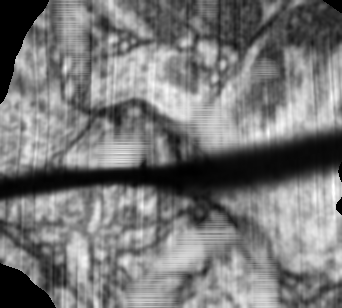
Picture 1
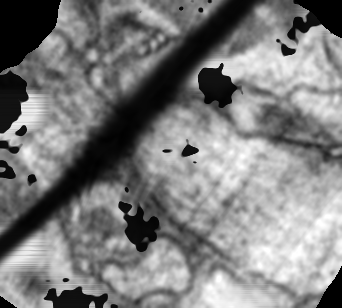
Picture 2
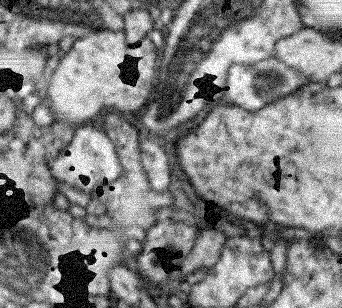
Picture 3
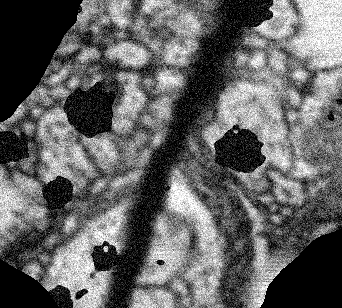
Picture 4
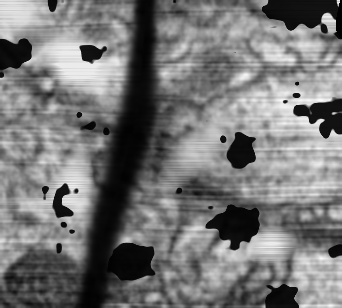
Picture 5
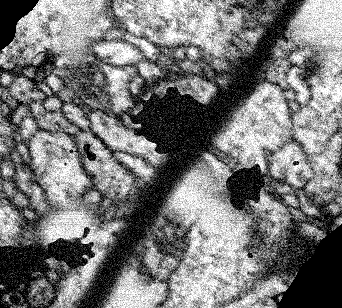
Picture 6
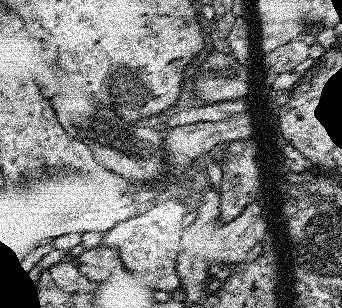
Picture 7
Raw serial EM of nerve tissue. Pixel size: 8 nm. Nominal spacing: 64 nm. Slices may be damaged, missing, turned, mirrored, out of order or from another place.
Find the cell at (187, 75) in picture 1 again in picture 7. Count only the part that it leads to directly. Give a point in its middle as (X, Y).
(147, 241)

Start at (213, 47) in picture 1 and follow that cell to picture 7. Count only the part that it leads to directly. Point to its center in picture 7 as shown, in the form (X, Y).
(102, 264)

